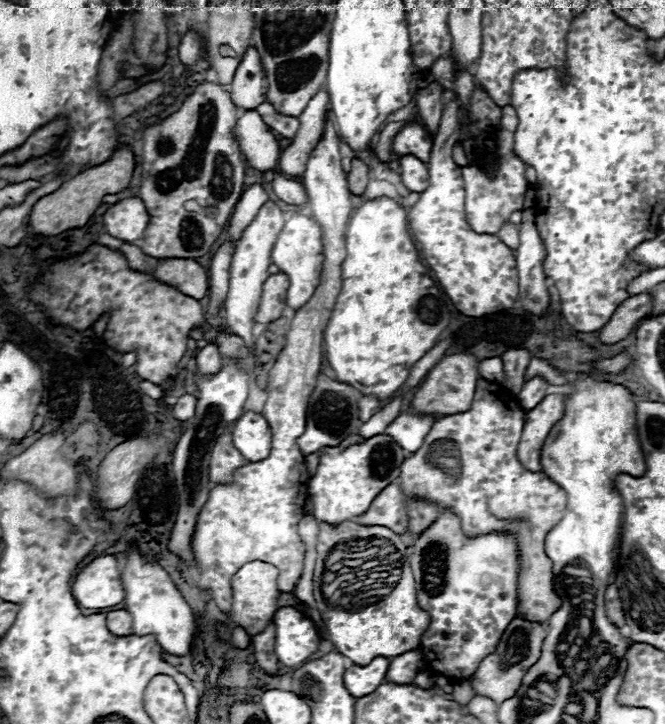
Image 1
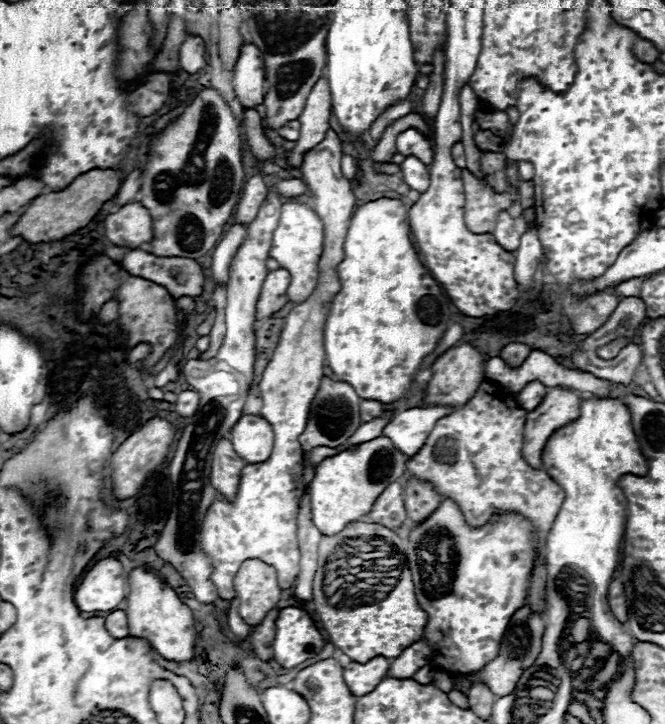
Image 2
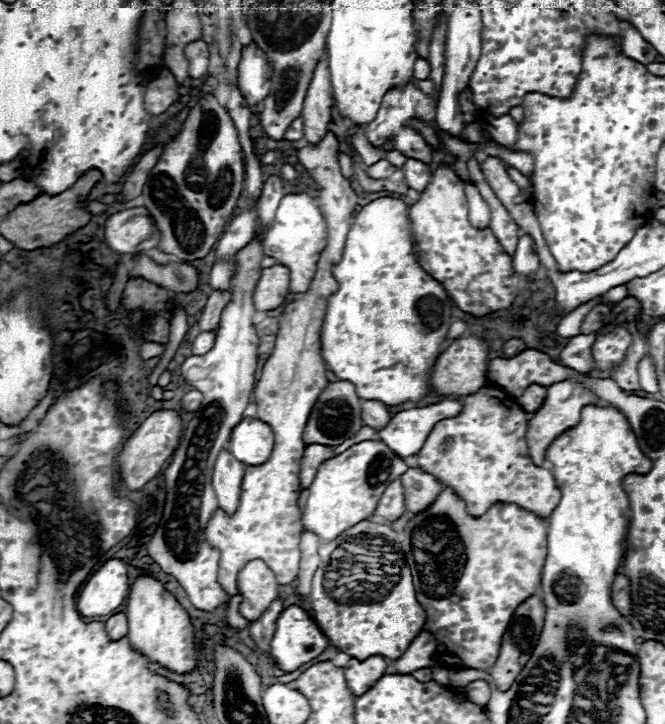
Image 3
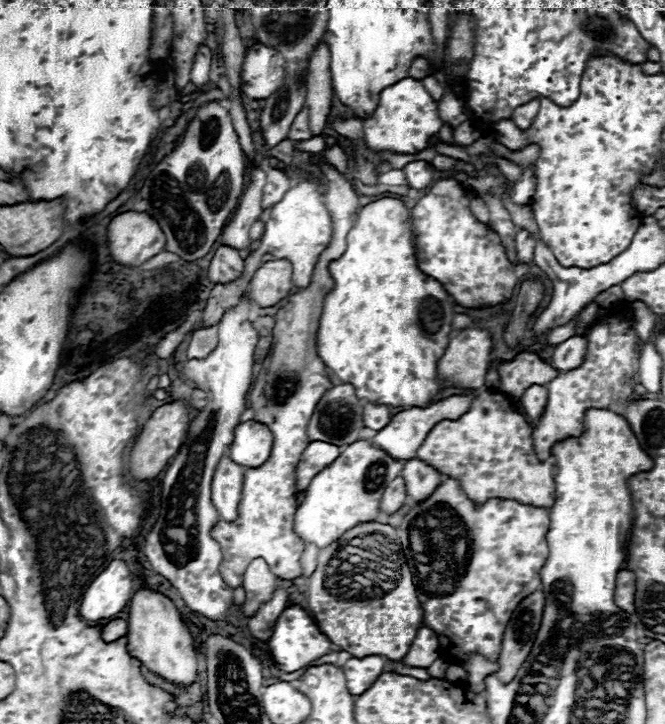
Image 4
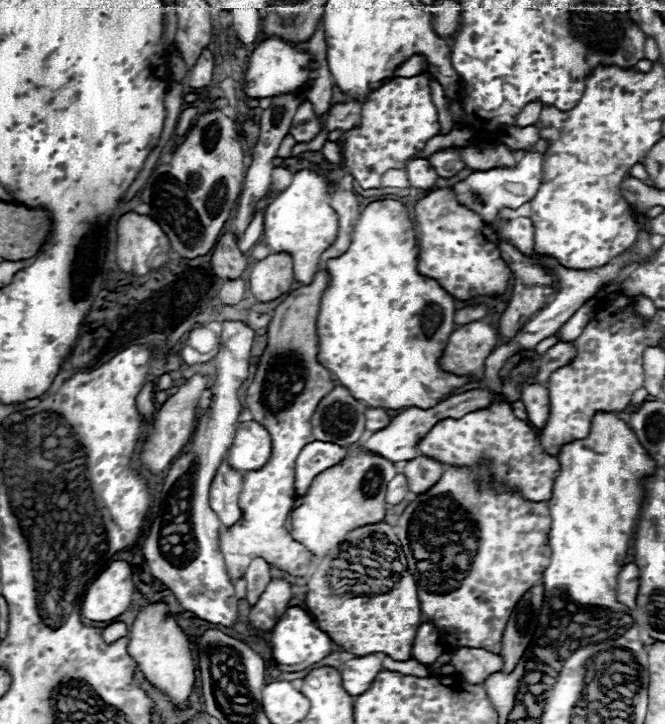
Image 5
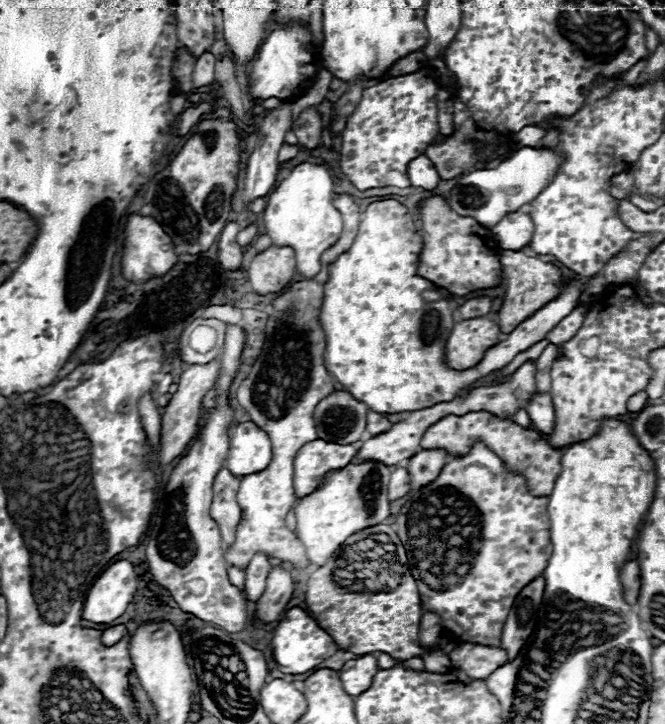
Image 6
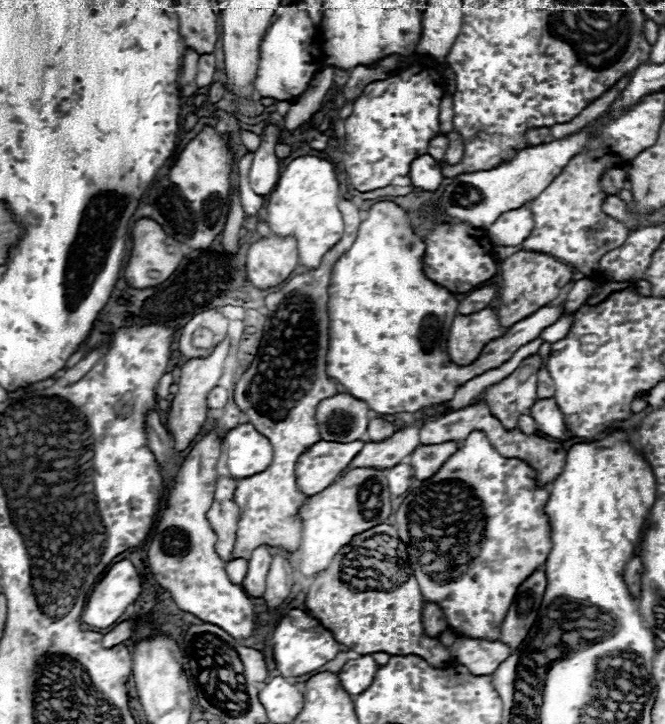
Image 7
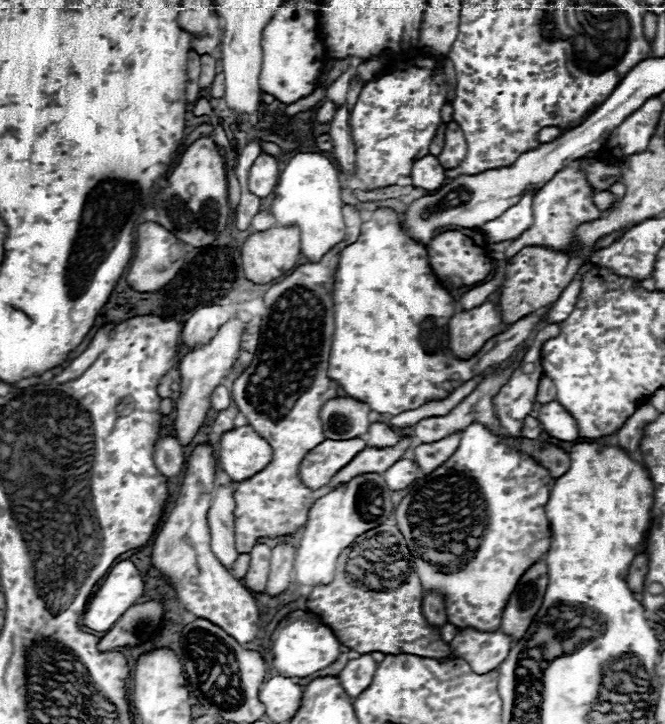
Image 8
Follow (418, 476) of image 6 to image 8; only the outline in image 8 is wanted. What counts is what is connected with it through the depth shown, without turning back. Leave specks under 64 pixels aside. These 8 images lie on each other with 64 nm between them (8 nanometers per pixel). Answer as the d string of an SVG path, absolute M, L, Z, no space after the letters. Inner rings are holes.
M450 434L432 444L418 444L414 448L414 460L426 474L430 474L434 468L444 464L456 452L458 444L460 444L460 434Z

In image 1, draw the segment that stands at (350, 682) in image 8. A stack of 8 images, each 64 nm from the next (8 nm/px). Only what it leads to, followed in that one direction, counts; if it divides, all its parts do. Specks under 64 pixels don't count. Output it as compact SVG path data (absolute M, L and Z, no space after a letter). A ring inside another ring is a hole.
M376 656L366 666L358 666L358 664L350 666L344 672L344 684L346 684L348 692L356 698L374 692L384 682L388 666L390 666L390 660L384 656Z

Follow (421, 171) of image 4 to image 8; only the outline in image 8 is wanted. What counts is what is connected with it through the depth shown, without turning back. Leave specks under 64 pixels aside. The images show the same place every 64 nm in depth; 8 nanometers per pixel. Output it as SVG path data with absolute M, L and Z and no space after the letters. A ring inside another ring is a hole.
M428 154L428 156L424 156L424 158L420 158L420 160L414 162L410 178L412 178L412 184L414 184L416 188L436 190L436 188L440 188L440 186L444 184L444 180L446 180L446 174L444 174L444 172L446 172L446 170L440 166L438 158L432 156L432 154Z

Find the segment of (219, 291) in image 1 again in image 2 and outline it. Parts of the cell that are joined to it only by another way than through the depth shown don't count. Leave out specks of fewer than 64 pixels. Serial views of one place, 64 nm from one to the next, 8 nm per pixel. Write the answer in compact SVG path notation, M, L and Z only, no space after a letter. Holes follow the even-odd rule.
M232 224L228 228L228 232L224 234L224 238L218 242L218 246L214 248L214 254L212 254L214 280L218 280L218 282L228 280L230 262L232 262L234 254L238 252L238 248L242 246L242 242L246 240L246 234L248 234L248 224Z

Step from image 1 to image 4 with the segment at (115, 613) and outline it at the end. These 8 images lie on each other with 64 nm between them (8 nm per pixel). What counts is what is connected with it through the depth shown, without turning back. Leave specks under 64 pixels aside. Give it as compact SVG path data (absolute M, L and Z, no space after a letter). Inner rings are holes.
M116 618L116 620L108 622L108 624L102 628L102 638L104 638L106 642L114 642L114 640L118 640L118 638L124 636L124 630L126 630L124 620L122 620L122 618Z

